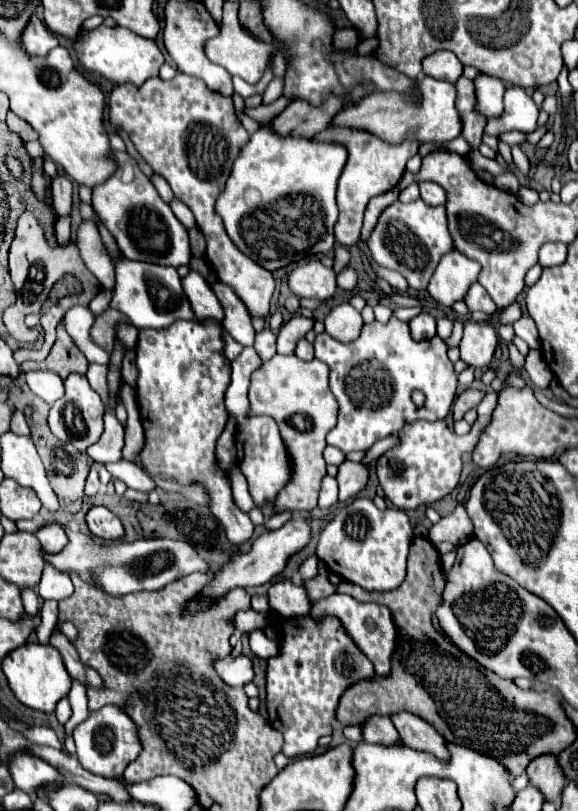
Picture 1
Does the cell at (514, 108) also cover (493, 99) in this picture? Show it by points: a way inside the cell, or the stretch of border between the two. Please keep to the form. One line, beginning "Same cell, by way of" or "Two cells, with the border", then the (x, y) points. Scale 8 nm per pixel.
Two cells, with the border (489, 120), (492, 120), (494, 117), (499, 117), (503, 113), (504, 95), (506, 89)

